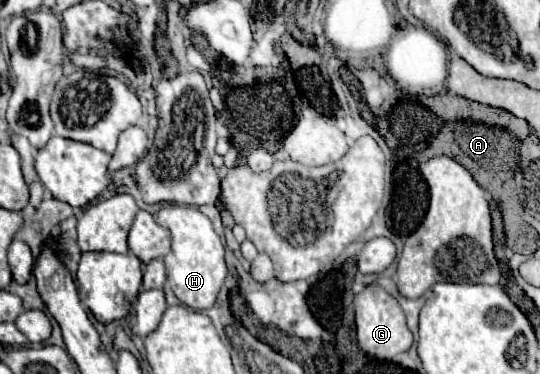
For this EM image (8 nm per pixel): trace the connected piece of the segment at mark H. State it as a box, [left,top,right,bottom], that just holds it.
[156,205,226,309]

